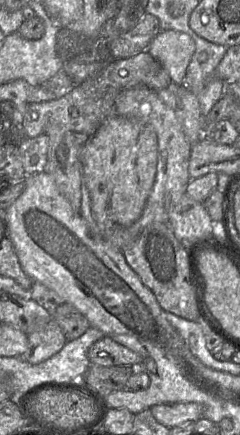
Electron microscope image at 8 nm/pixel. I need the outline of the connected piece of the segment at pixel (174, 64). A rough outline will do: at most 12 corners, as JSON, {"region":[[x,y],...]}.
{"region":[[167,30],[147,51],[172,82],[183,84],[195,48],[188,34]]}

